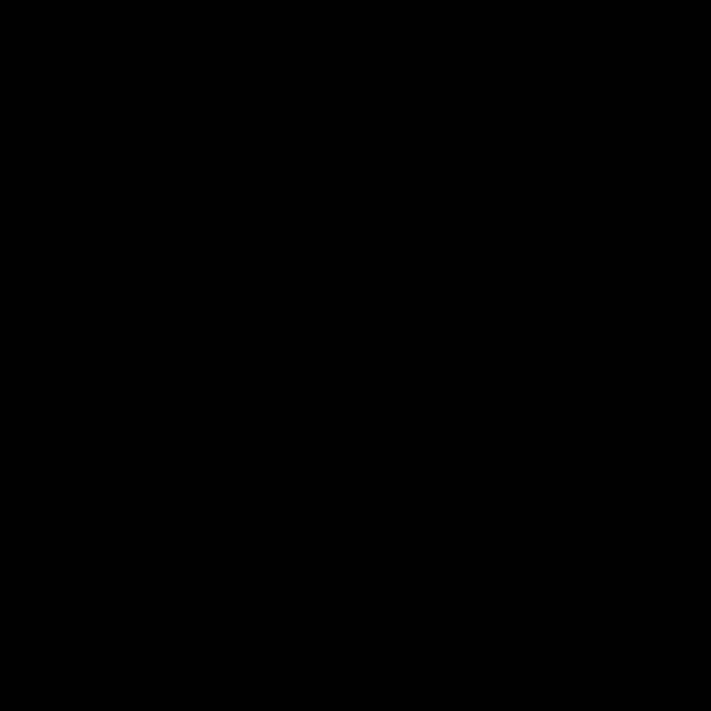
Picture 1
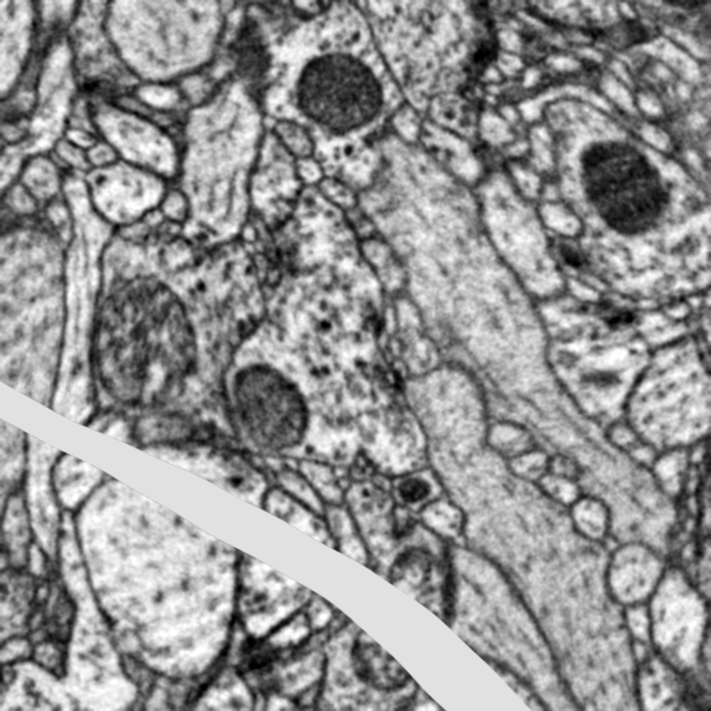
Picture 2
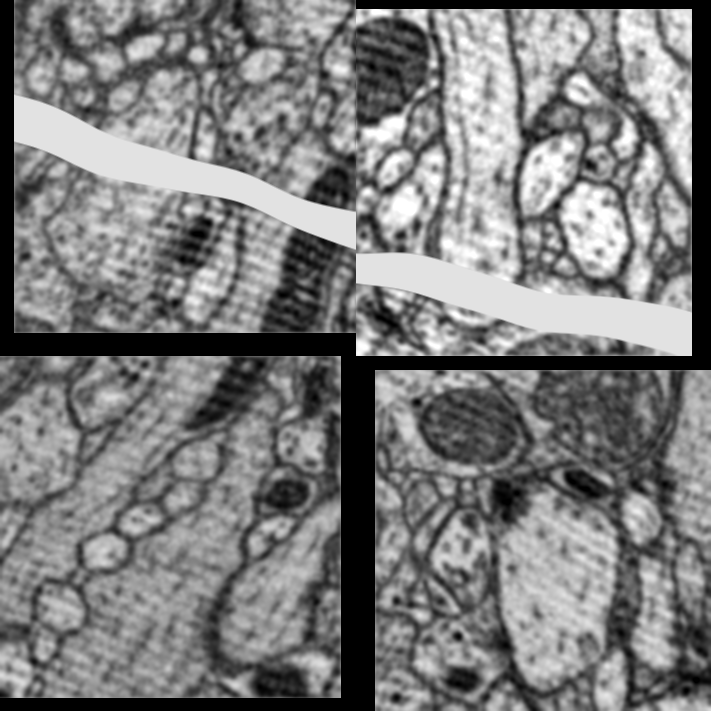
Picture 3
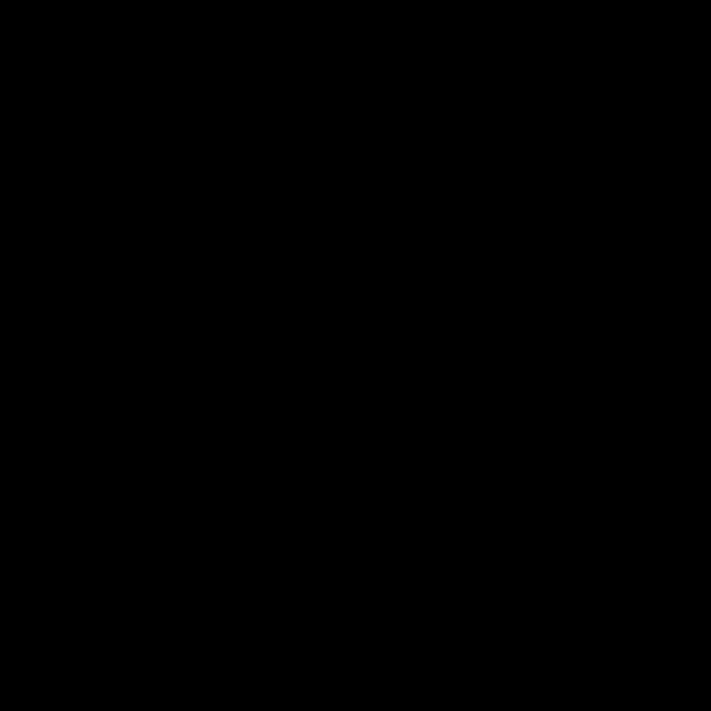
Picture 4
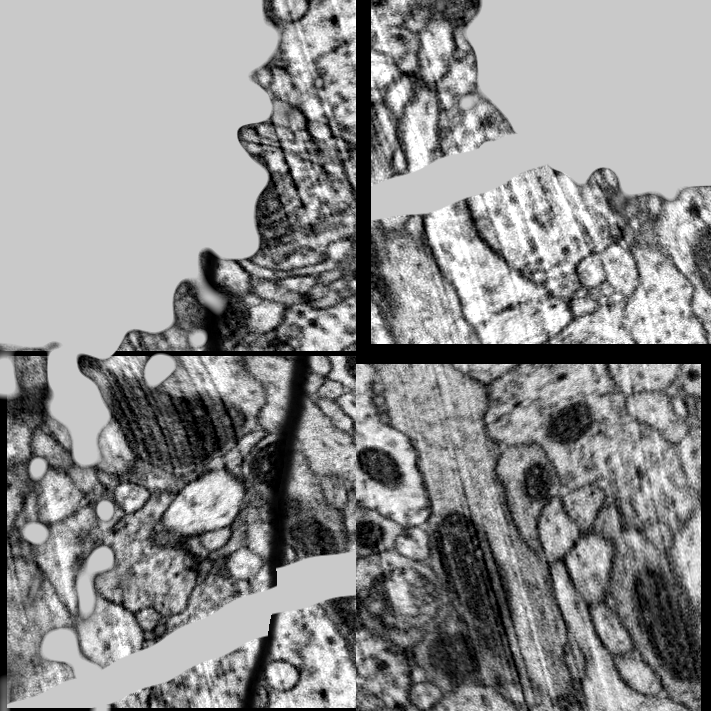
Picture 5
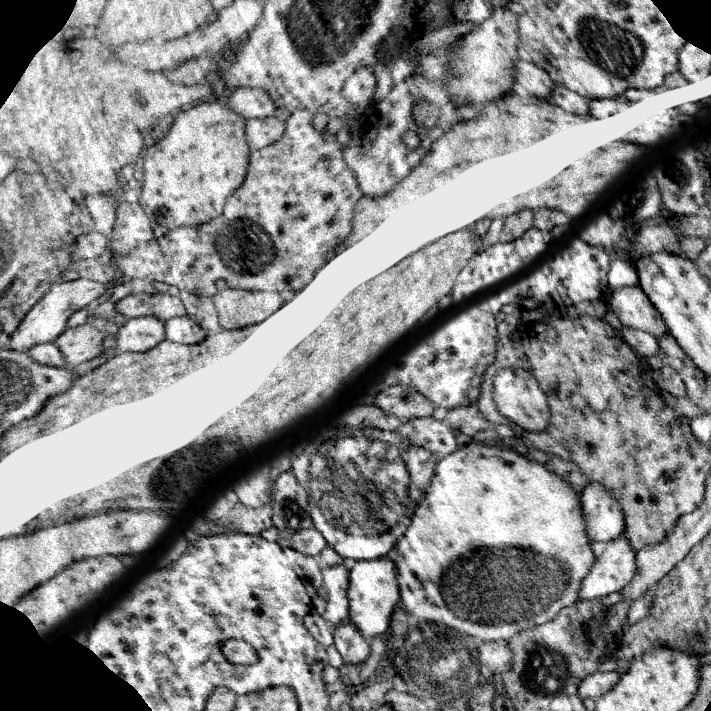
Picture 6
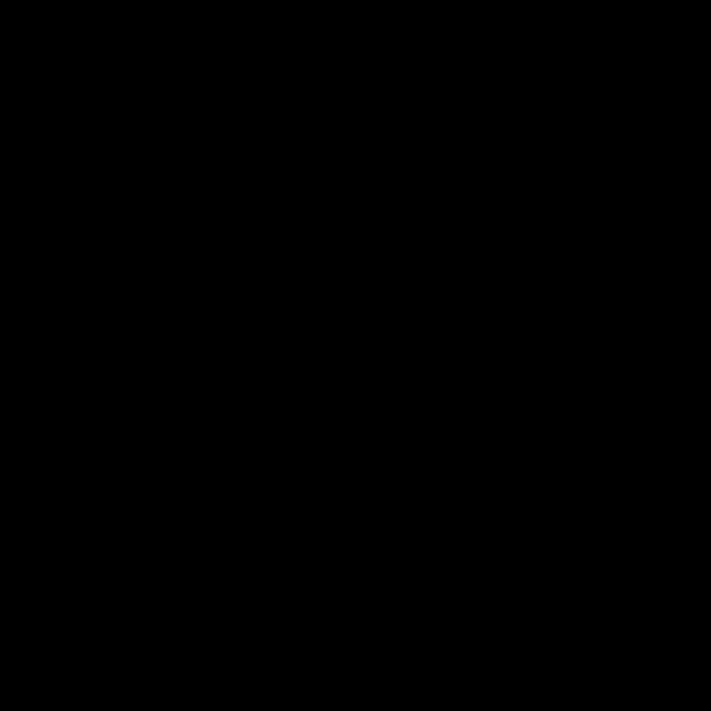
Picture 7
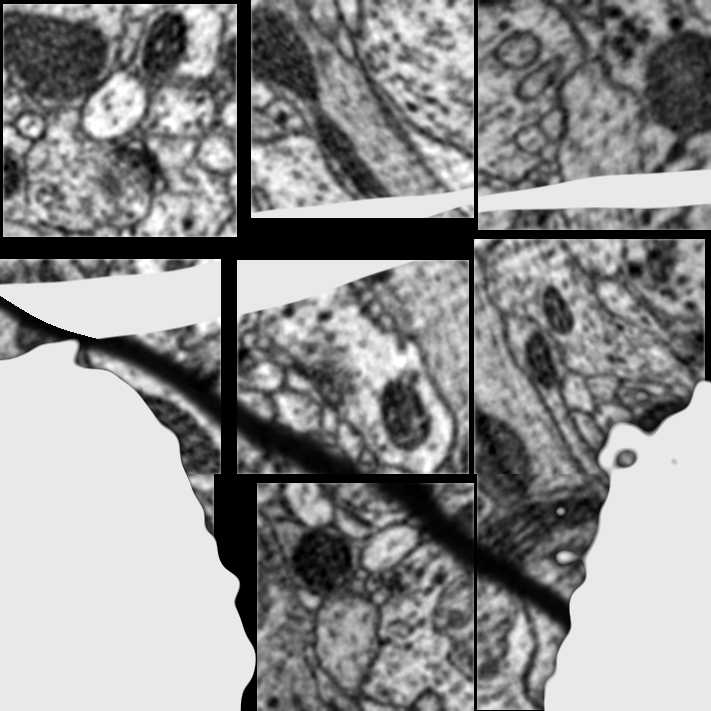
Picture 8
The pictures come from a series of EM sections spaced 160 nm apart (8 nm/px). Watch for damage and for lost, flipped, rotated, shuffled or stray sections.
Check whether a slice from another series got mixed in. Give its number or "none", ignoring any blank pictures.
none

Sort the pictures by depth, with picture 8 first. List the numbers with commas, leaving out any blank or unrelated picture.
8, 5, 6, 2, 3

